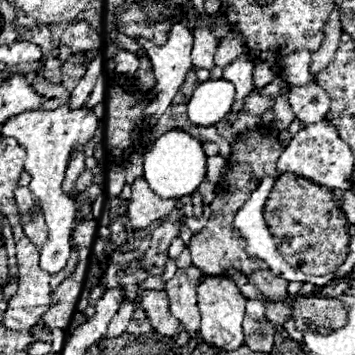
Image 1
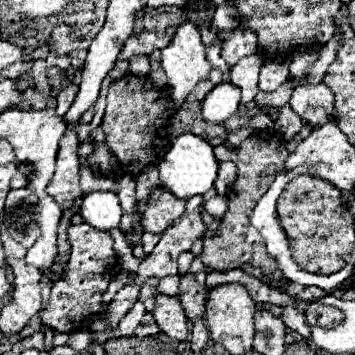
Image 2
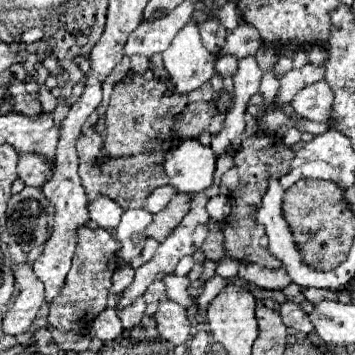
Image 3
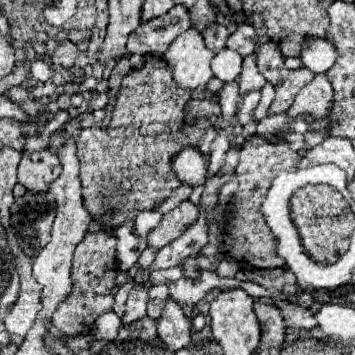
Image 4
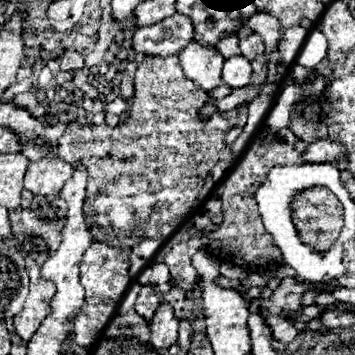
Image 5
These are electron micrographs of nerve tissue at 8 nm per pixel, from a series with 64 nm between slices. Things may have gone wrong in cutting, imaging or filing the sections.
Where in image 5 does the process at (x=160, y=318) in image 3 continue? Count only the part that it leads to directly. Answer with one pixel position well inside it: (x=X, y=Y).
(x=164, y=328)

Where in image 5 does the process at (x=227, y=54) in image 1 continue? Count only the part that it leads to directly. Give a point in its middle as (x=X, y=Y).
(x=254, y=46)

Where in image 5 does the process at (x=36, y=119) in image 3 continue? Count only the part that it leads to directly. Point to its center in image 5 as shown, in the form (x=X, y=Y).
(x=1, y=141)

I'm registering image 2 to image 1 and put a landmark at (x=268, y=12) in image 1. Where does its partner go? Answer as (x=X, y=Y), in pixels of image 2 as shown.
(x=276, y=13)

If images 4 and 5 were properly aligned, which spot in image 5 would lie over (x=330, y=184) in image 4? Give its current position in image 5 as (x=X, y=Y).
(x=321, y=178)

